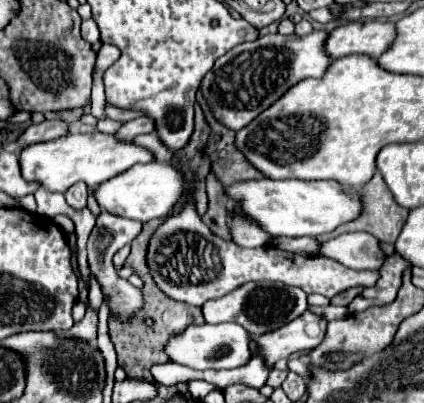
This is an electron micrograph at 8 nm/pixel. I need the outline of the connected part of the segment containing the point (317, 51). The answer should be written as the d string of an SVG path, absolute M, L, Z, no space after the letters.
M312 30L306 36L266 34L252 42L242 42L216 60L214 68L202 80L202 94L216 118L238 132L300 80L324 76L330 66L330 56L324 50L326 40L326 30Z

